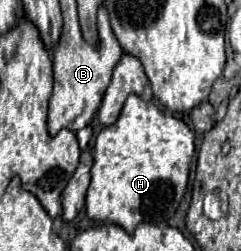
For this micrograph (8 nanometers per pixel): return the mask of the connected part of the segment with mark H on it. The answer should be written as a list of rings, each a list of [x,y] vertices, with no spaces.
[[[129,95],[117,123],[105,127],[95,139],[95,163],[85,197],[87,217],[111,221],[129,235],[139,223],[163,225],[175,215],[187,191],[193,153],[195,135],[181,119],[159,111],[151,101]]]

